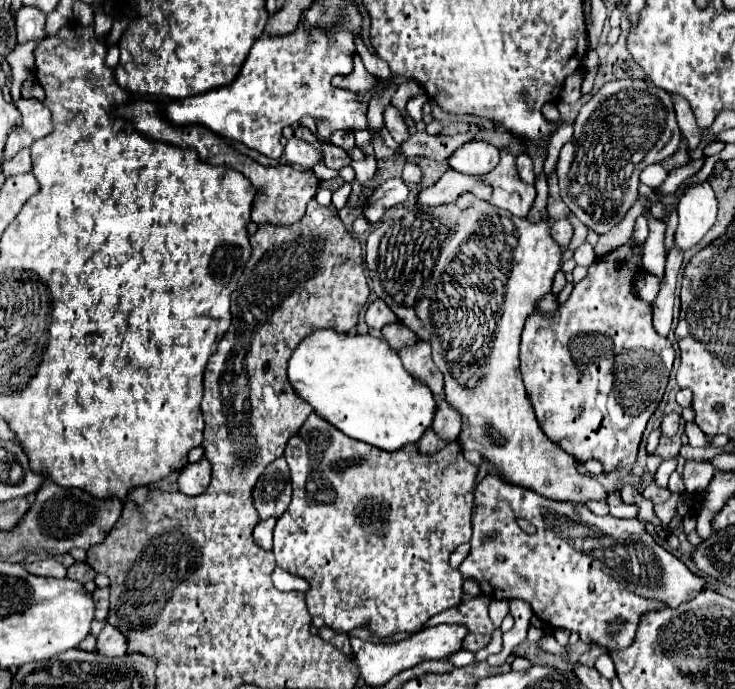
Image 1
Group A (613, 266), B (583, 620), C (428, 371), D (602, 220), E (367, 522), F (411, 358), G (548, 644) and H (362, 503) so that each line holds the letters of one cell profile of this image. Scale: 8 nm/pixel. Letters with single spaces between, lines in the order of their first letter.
A
B
C F
D
E H
G

